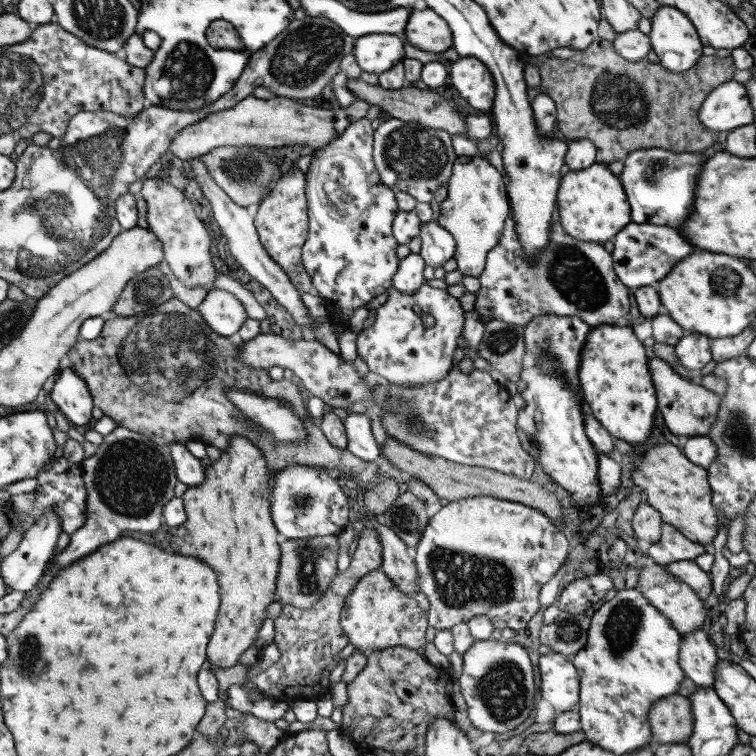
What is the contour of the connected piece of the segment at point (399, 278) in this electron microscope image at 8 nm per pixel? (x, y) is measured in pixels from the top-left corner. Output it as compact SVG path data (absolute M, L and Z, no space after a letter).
M407 254L399 260L391 286L399 294L414 294L415 290L424 284L423 269L426 267L419 254Z

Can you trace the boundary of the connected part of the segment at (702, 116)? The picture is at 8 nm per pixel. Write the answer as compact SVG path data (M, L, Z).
M731 79L709 91L701 103L698 118L707 129L718 134L754 123L755 111L745 94L745 85Z

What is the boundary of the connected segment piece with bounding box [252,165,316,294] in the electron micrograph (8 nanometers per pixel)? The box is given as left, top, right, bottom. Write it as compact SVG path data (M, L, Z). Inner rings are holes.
M292 166L288 172L281 174L273 184L269 194L252 210L252 222L258 234L258 240L265 253L283 270L289 282L298 293L315 294L309 274L300 260L300 249L305 243L308 232L308 216L305 198L304 174Z

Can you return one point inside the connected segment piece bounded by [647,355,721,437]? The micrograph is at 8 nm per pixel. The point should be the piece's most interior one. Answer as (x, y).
(687, 410)

